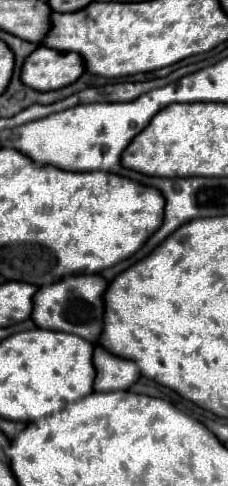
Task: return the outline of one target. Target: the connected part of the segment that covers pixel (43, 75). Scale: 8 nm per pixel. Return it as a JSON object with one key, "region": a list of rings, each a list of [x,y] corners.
{"region":[[[38,47],[22,67],[22,81],[36,91],[66,87],[80,75],[84,75],[84,61],[76,53],[56,53],[48,47]]]}

